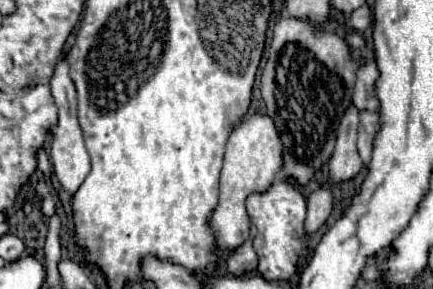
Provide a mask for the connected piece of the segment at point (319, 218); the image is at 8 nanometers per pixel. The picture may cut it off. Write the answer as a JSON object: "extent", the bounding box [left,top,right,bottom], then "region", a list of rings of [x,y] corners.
{"extent":[306,185,332,235],"region":[[[330,185],[320,187],[318,191],[314,191],[308,199],[308,217],[306,217],[306,233],[312,235],[318,231],[320,225],[324,225],[324,221],[328,219],[332,211],[332,191]]]}

